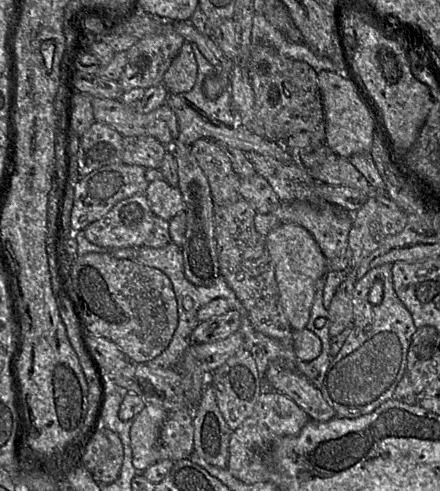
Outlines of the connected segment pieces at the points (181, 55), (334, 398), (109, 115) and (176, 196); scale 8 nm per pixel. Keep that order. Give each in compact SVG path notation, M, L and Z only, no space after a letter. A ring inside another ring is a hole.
M184 43L166 70L162 84L169 94L183 94L190 91L197 77L197 62L193 45Z
M384 264L373 268L357 281L352 294L353 326L339 352L333 357L330 356L318 377L312 382L325 401L334 409L337 417L353 419L373 412L385 401L393 399L397 385L406 375L408 350L417 327L410 312L394 291L391 266L391 264ZM375 284L384 286L383 298L378 305L373 305L369 298Z
M90 97L96 122L119 132L122 137L152 136L165 146L171 146L178 137L178 120L166 102L149 113L139 113L124 105L120 99Z
M161 178L150 181L143 194L155 216L170 221L184 207L182 194Z

